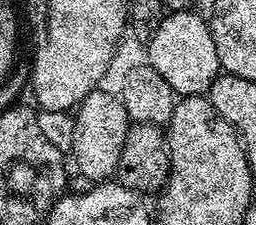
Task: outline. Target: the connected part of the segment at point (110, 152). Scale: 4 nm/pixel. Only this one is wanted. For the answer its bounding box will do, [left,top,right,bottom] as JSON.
[72,88,131,184]

